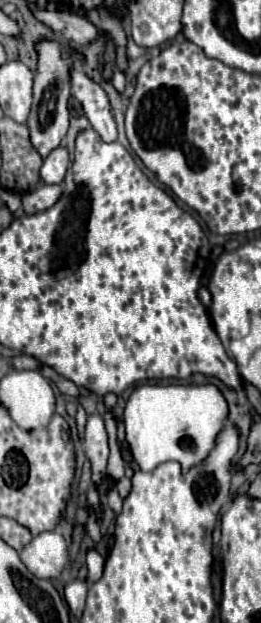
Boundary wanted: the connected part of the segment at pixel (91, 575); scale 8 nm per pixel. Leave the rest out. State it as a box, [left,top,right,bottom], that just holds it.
[86,551,105,583]

